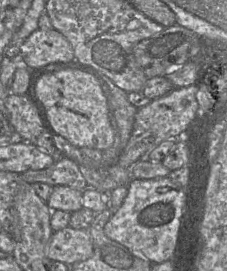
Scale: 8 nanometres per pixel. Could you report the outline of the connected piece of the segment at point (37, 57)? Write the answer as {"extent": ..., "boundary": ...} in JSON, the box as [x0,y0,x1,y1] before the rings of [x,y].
{"extent":[21,28,75,73],"boundary":[[[38,28],[21,46],[21,55],[27,66],[38,73],[68,65],[75,60],[73,48],[60,32]]]}

